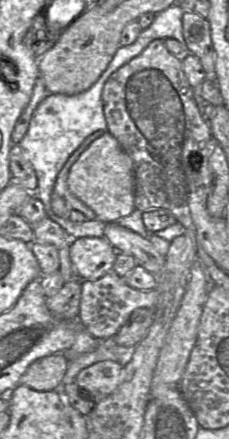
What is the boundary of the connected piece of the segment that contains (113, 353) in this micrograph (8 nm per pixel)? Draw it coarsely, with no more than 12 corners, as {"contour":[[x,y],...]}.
{"contour":[[103,339],[93,351],[68,360],[60,385],[83,368],[111,360],[125,365],[133,349]]}

